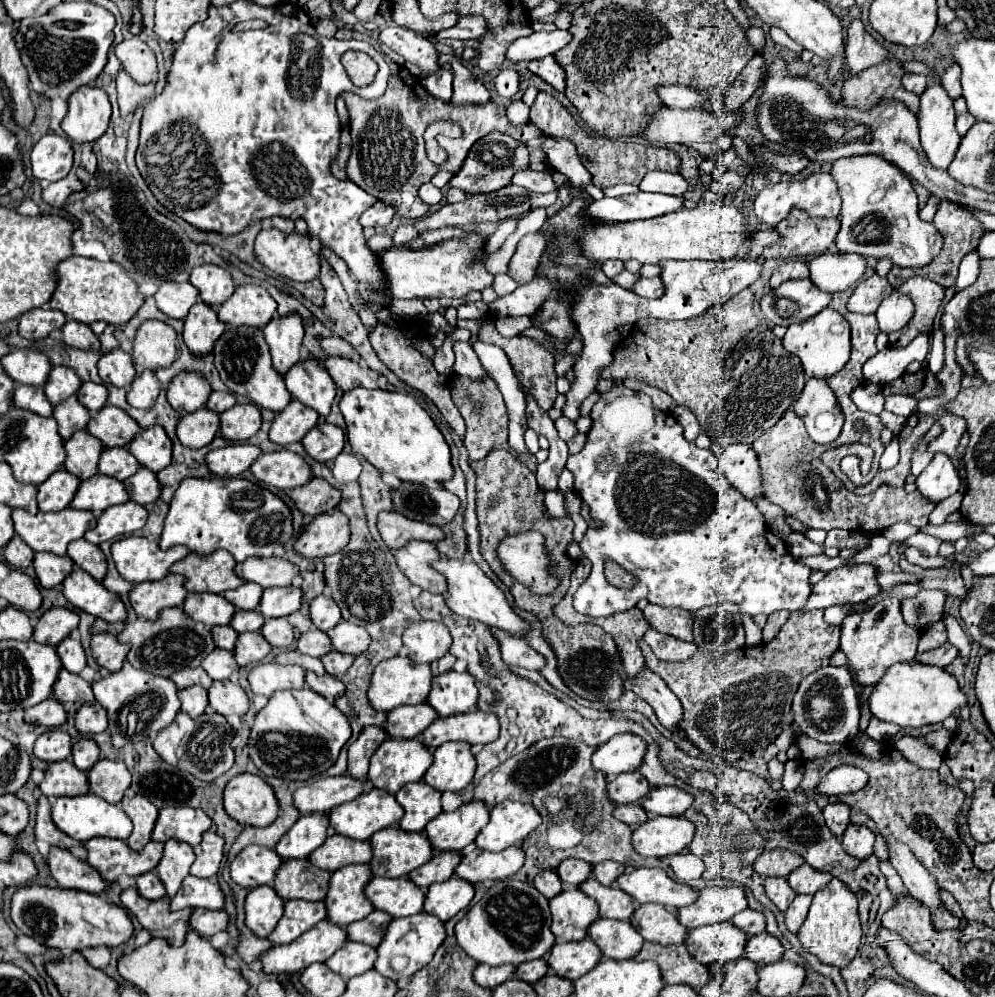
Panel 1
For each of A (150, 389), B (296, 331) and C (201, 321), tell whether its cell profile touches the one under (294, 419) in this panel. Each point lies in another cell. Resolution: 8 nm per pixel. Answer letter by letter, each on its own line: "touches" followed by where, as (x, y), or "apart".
A: apart
B: apart
C: apart

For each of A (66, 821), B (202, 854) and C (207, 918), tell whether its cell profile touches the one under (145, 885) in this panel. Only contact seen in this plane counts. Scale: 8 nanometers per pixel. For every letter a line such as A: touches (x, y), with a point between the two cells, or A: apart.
A: apart
B: apart
C: apart

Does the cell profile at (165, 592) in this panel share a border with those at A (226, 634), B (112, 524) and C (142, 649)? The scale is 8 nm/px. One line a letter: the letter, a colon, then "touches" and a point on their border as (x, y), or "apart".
A: apart
B: apart
C: touches (159, 613)

